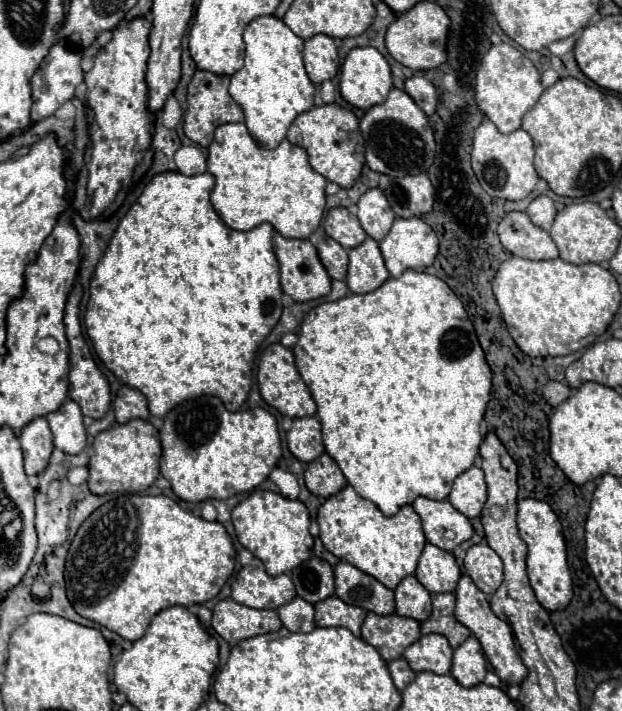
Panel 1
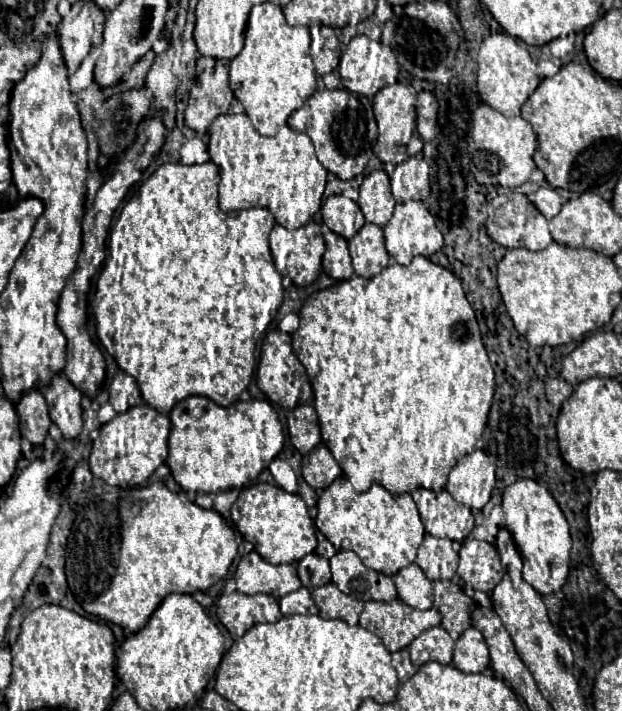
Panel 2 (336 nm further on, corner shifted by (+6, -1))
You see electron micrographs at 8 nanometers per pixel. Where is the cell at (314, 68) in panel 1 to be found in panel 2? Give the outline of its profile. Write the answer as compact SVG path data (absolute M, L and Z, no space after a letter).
M312 24L312 58L314 68L320 76L332 72L338 68L338 38L336 32L330 26L324 24Z

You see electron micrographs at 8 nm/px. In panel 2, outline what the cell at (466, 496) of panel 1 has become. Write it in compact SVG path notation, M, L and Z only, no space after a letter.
M482 450L462 456L450 472L448 492L458 502L472 510L488 504L496 482L496 466Z

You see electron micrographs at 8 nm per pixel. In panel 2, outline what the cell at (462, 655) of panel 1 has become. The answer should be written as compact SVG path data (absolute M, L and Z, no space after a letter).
M470 626L458 640L454 650L454 664L464 672L484 672L490 664L488 646L482 632Z

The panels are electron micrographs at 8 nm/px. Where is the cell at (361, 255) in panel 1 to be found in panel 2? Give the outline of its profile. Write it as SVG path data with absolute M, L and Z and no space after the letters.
M366 222L356 232L356 236L348 240L348 248L350 248L354 272L364 278L372 278L380 274L390 264L390 256L384 246L382 228L376 224Z

